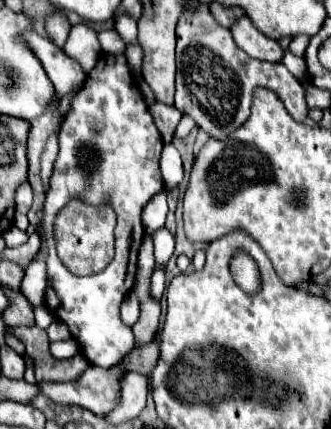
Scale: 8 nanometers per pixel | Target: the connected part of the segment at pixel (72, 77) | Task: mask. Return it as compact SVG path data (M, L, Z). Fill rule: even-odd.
M26 32L24 36L26 36L30 48L40 58L48 78L52 80L52 84L56 88L56 96L60 100L66 94L82 88L82 82L86 80L86 72L74 58L64 54L64 50L58 50L58 46L54 46L48 38L42 38L36 32Z

